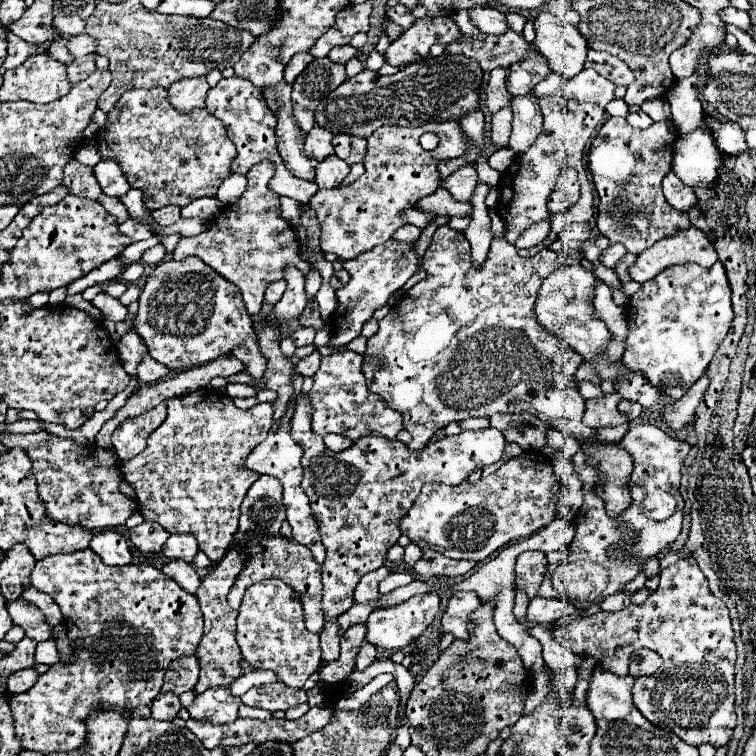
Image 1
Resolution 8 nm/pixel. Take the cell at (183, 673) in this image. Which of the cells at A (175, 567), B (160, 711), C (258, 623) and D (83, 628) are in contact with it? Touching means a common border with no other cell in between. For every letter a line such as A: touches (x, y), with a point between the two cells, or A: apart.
A: apart
B: touches (170, 692)
C: apart
D: touches (169, 666)

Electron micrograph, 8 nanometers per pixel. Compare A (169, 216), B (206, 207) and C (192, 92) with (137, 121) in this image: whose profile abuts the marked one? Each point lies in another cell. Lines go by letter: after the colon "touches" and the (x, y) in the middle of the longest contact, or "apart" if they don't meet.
A: touches (166, 206)
B: touches (198, 198)
C: touches (177, 108)

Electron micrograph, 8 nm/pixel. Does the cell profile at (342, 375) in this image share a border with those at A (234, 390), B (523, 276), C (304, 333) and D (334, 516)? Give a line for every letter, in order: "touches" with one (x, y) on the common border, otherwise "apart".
A: apart
B: touches (382, 398)
C: apart
D: touches (311, 417)

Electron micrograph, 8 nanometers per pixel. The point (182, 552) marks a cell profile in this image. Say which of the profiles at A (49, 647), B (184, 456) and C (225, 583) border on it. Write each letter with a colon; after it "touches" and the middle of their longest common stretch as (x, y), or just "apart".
A: apart
B: touches (194, 536)
C: apart

